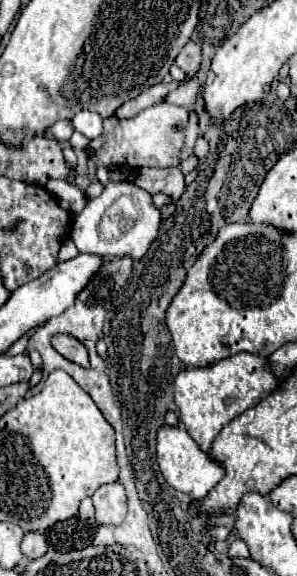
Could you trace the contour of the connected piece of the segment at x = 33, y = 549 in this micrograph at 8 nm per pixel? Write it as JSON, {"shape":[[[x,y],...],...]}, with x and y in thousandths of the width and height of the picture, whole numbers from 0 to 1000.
{"shape":[[[88,924],[81,927],[81,938],[74,938],[74,958],[88,969],[114,972],[114,969],[135,969],[148,965],[162,955],[155,948],[155,934],[128,924]]]}

